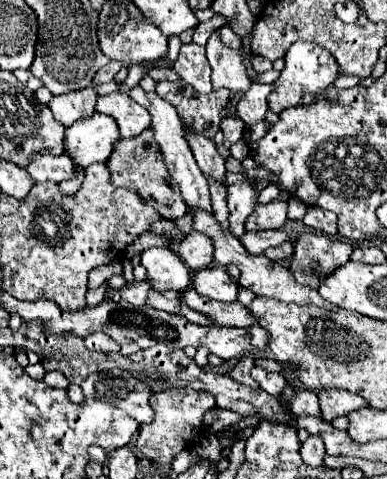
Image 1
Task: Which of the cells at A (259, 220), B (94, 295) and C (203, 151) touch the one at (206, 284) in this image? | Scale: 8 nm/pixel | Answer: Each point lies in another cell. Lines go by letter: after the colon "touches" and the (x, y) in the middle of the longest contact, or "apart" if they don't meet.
A: apart
B: apart
C: apart

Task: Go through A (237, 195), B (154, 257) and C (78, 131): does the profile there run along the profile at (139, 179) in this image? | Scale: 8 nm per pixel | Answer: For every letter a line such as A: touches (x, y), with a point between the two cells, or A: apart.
A: apart
B: apart
C: touches (112, 150)

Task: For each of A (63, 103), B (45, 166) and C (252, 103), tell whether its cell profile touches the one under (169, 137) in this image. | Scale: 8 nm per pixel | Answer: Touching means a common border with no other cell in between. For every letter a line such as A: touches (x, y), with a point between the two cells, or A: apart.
A: apart
B: apart
C: apart

